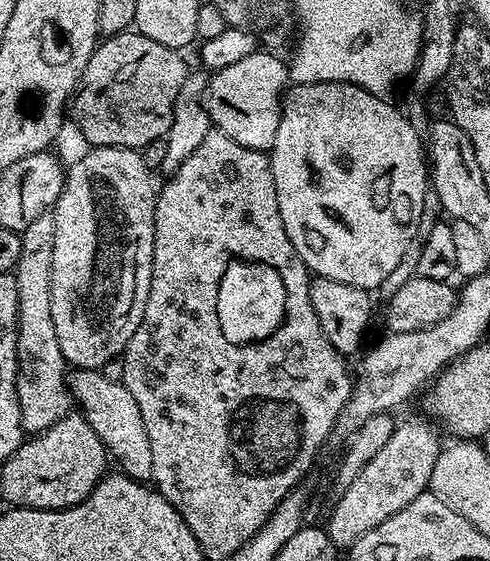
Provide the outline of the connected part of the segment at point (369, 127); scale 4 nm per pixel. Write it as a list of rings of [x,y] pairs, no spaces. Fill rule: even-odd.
[[[301,83],[292,86],[282,100],[277,133],[269,148],[269,158],[285,233],[289,233],[289,241],[293,241],[293,249],[297,249],[308,272],[318,277],[329,277],[333,281],[345,281],[345,285],[378,289],[385,277],[393,273],[393,269],[400,263],[409,241],[413,241],[425,195],[429,190],[429,163],[425,158],[425,145],[410,118],[402,110],[399,112],[391,101],[377,97],[352,83]]]

